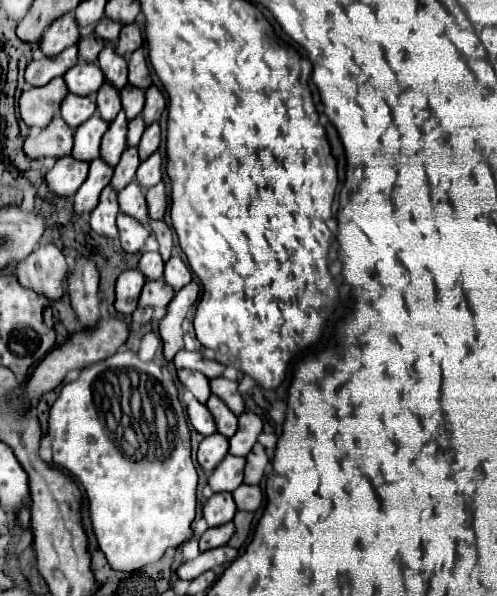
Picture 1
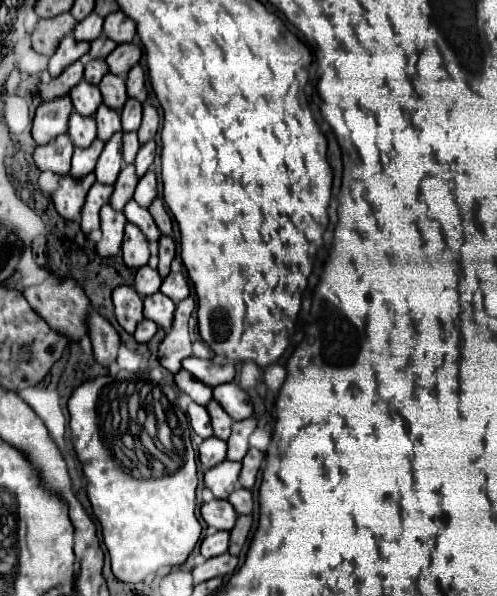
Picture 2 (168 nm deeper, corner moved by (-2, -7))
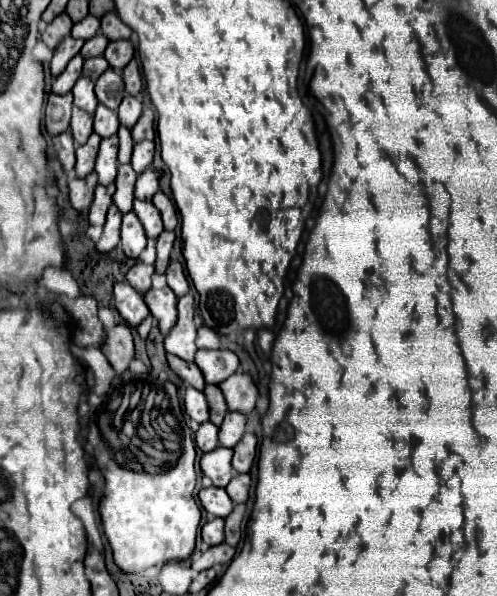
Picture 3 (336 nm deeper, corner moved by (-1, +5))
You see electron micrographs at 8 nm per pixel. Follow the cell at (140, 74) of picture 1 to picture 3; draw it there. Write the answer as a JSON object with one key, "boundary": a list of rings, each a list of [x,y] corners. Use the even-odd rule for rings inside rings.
{"boundary":[[[131,60],[125,70],[123,70],[123,82],[125,82],[125,90],[131,94],[131,96],[139,96],[141,90],[143,90],[143,80],[141,80],[141,74],[139,74],[139,66],[135,60]]]}

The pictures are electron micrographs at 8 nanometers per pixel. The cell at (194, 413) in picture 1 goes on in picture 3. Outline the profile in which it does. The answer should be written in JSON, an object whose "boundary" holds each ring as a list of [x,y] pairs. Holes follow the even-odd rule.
{"boundary":[[[189,386],[187,392],[185,392],[185,412],[187,412],[193,420],[197,420],[199,424],[207,422],[207,420],[209,420],[209,406],[207,406],[205,394]]]}

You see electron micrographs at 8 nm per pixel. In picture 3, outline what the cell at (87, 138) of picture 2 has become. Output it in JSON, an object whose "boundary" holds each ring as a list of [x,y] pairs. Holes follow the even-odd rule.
{"boundary":[[[73,106],[71,134],[73,134],[77,144],[85,144],[87,138],[93,134],[93,116],[81,112],[81,108],[77,108],[77,106]]]}

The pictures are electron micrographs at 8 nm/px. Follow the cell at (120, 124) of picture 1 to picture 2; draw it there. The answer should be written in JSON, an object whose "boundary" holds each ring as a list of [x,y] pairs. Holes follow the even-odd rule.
{"boundary":[[[118,132],[106,142],[106,146],[98,158],[98,164],[94,170],[98,182],[112,186],[116,182],[122,166],[124,166],[122,164],[122,132]]]}

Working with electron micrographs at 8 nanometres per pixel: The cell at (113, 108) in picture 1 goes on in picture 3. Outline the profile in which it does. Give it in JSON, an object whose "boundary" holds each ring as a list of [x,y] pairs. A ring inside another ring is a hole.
{"boundary":[[[97,106],[97,112],[95,112],[95,132],[101,138],[107,138],[107,136],[117,134],[117,128],[119,128],[117,112],[113,112],[113,110],[105,108],[105,106]]]}

